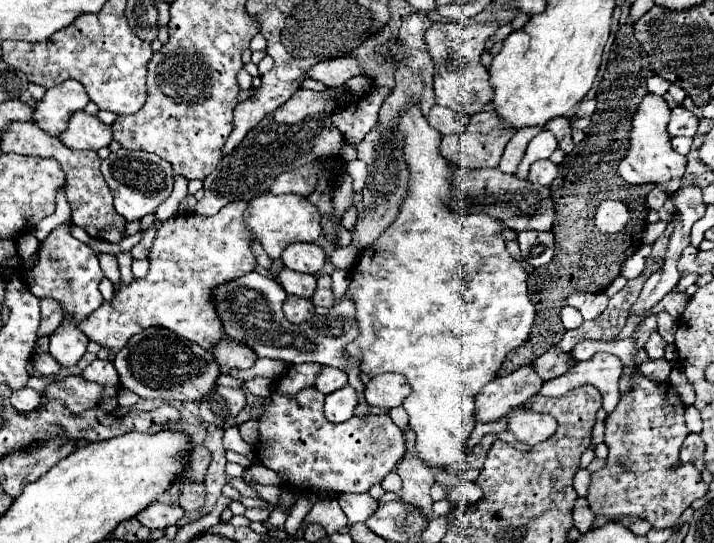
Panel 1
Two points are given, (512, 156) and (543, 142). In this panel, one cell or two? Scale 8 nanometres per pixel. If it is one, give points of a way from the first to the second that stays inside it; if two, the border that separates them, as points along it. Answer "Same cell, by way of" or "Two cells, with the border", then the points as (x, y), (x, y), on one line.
Two cells, with the border (514, 174), (516, 174), (517, 168), (524, 158), (528, 143), (538, 133), (541, 133), (543, 128)

